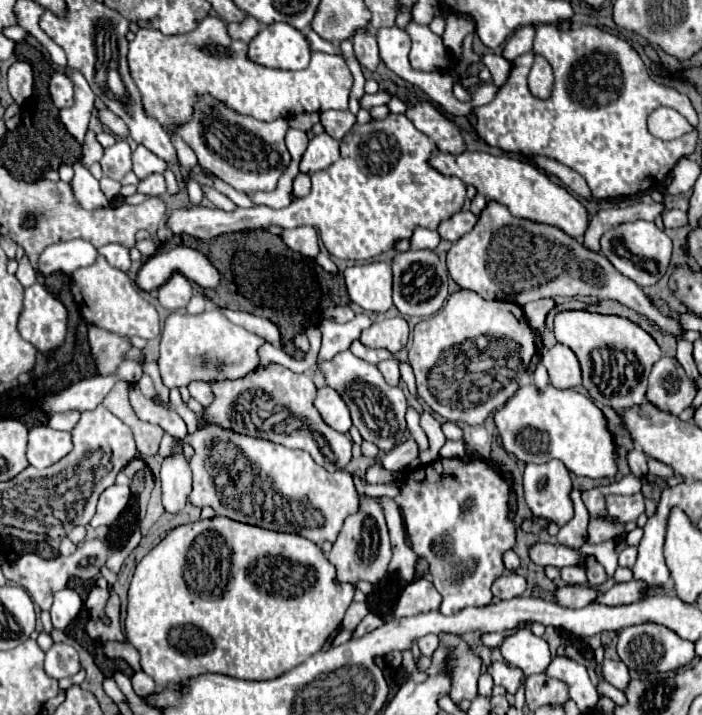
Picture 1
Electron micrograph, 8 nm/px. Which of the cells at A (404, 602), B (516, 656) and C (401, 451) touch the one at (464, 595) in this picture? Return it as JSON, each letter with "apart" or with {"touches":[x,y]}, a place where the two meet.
{"A":{"touches":[439,592]},"B":"apart","C":{"touches":[384,467]}}

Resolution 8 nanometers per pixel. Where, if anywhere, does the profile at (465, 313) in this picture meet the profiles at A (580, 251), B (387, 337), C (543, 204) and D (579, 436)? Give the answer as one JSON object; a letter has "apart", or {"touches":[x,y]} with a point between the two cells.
{"A":{"touches":[491,299]},"B":{"touches":[410,337]},"C":"apart","D":{"touches":[509,397]}}

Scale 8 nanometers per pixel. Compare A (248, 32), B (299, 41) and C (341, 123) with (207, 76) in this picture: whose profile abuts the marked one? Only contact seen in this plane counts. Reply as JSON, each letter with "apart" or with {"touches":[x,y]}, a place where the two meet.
{"A":{"touches":[233,37]},"B":{"touches":[276,68]},"C":{"touches":[334,109]}}

